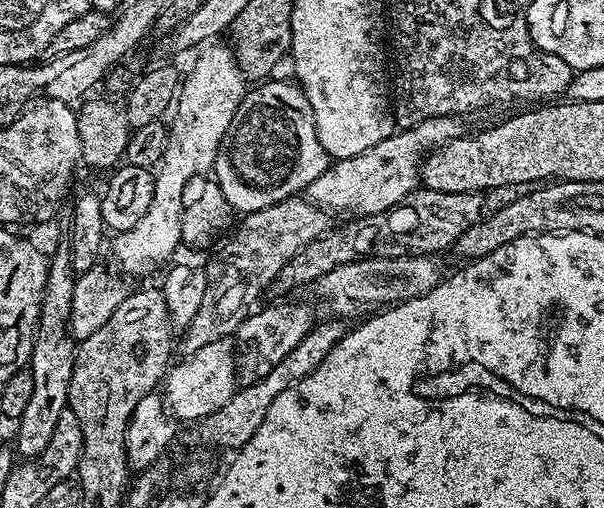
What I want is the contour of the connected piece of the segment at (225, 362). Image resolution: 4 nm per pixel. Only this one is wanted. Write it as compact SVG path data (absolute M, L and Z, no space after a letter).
M222 338L211 344L205 344L205 348L197 348L197 352L186 355L182 360L184 362L176 361L168 369L161 390L165 395L166 409L172 419L180 418L183 422L198 423L224 408L235 394L237 350L231 338Z

